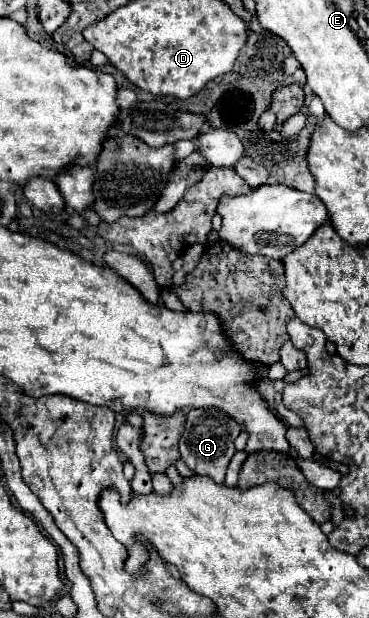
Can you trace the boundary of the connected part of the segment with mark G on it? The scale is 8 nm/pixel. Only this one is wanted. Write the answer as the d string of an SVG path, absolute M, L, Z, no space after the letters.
M190 410L186 416L186 430L180 438L180 454L186 466L202 476L212 478L216 484L224 482L224 474L228 468L228 462L234 456L234 438L240 434L240 426L236 420L228 418L228 414L220 410Z

